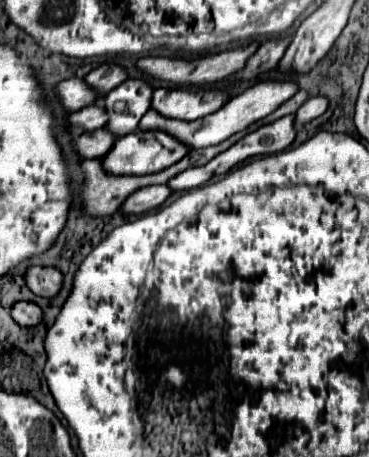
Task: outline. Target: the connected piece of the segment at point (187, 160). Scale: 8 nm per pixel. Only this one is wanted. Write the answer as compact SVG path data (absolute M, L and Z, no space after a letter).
M300 90L300 92L296 92L296 96L292 96L288 102L284 102L284 104L282 104L278 110L274 110L270 116L266 116L266 118L262 118L262 120L250 124L248 128L244 128L242 132L230 136L230 138L224 140L222 144L216 144L216 146L204 148L204 150L192 150L188 156L184 156L184 160L180 160L180 162L176 162L176 164L172 164L172 166L168 166L168 168L164 168L164 170L160 170L160 172L154 172L154 174L146 174L146 176L116 176L116 174L108 174L108 172L102 168L102 158L84 160L84 162L82 162L82 170L84 170L84 174L86 174L86 182L84 182L84 192L82 192L82 204L84 204L86 212L98 212L100 216L102 216L102 214L104 214L104 216L106 216L106 214L114 214L116 210L120 210L120 206L124 204L124 200L126 200L132 192L136 192L138 188L142 188L142 186L152 186L152 184L166 184L170 178L174 178L176 174L184 172L186 168L196 166L196 164L206 164L206 162L212 160L216 154L228 150L234 142L238 142L238 140L244 138L246 134L254 132L256 128L264 126L266 122L274 122L274 120L278 120L282 114L294 114L306 100L308 100L308 92L306 92L306 90Z

